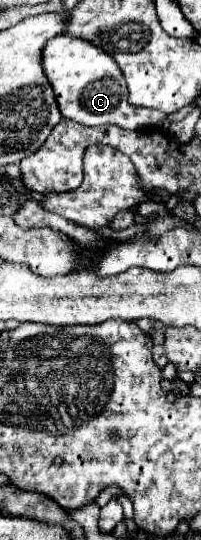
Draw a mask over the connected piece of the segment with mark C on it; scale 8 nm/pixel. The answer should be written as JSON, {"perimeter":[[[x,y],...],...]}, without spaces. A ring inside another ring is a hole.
{"perimeter":[[[58,35],[50,39],[42,51],[46,77],[54,87],[60,113],[80,125],[118,125],[122,129],[148,129],[166,119],[162,111],[132,107],[128,103],[128,87],[118,63],[104,49],[88,43],[86,39],[76,39],[70,35]]]}

